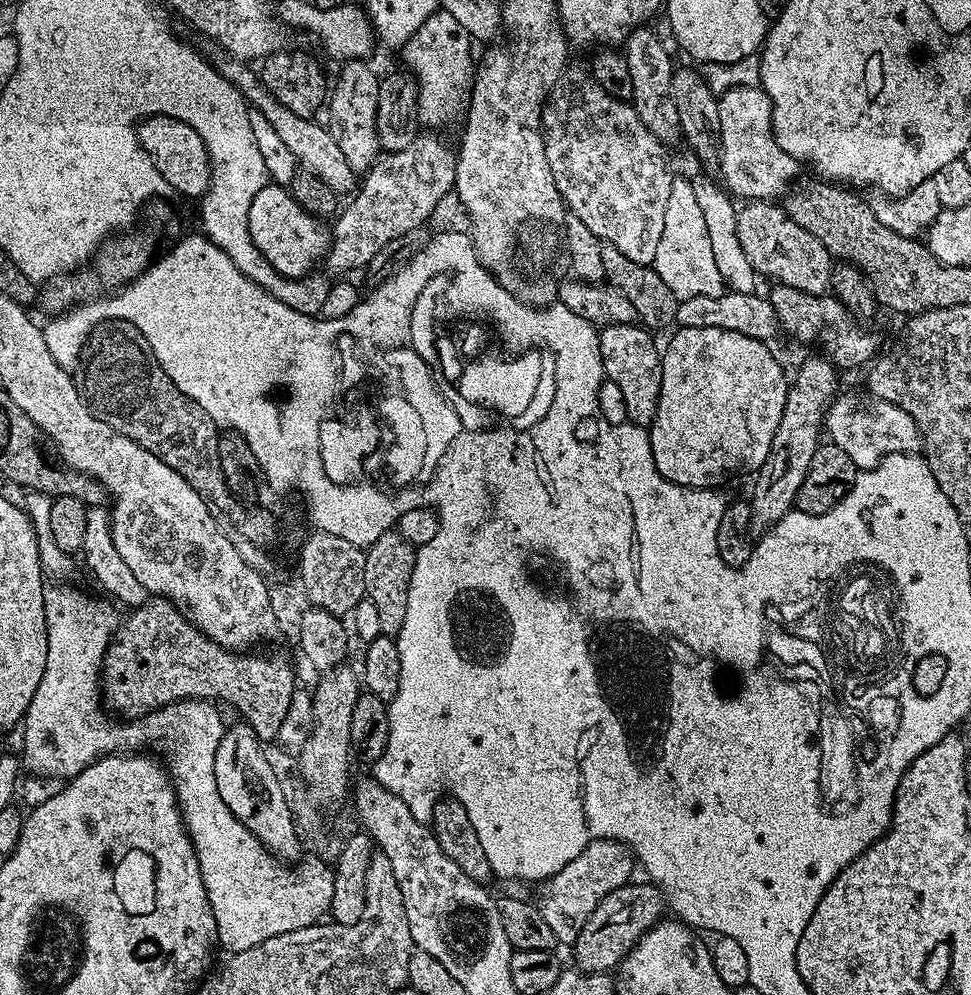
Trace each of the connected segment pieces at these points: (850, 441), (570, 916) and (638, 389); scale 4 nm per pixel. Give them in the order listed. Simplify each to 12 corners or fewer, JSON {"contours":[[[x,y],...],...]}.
{"contours":[[[867,390],[828,405],[826,436],[857,469],[921,447],[902,406]],[[595,840],[539,885],[557,945],[633,879],[632,849]],[[639,323],[599,329],[605,377],[651,425],[662,352]]]}

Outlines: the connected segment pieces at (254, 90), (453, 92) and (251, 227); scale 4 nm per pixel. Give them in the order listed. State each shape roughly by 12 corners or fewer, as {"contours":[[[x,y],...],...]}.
{"contours":[[[245,61],[215,65],[305,172],[337,194],[357,187],[323,123],[286,110]],[[437,9],[400,50],[417,121],[442,126],[474,78],[474,42]],[[287,187],[254,194],[248,230],[291,280],[328,255],[329,225]]]}

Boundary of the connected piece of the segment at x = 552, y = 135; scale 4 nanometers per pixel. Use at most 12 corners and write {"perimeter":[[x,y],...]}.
{"perimeter":[[565,67],[542,109],[561,201],[651,265],[674,179],[629,101]]}

